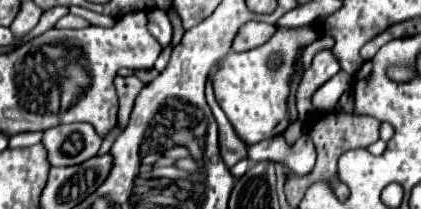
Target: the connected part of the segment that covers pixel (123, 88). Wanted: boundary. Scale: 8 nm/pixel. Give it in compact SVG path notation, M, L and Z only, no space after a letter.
M115 78L115 90L119 96L119 120L121 120L121 128L125 128L127 120L129 120L129 112L133 108L133 100L139 94L139 90L143 88L143 82L137 78Z

